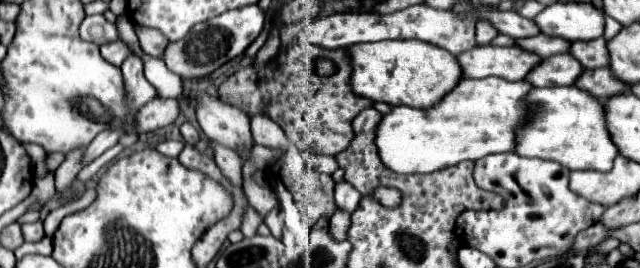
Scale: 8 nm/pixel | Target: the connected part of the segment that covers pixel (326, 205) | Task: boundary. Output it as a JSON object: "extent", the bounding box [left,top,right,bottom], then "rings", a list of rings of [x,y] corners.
{"extent":[294,172,336,226],"rings":[[[308,172],[302,186],[294,190],[294,198],[306,226],[312,226],[320,218],[330,218],[336,212],[332,176]]]}

